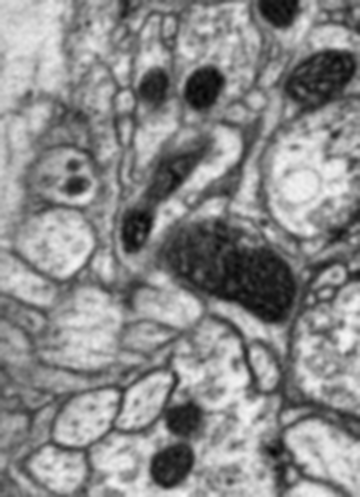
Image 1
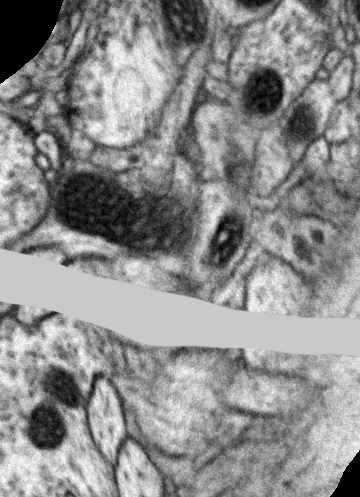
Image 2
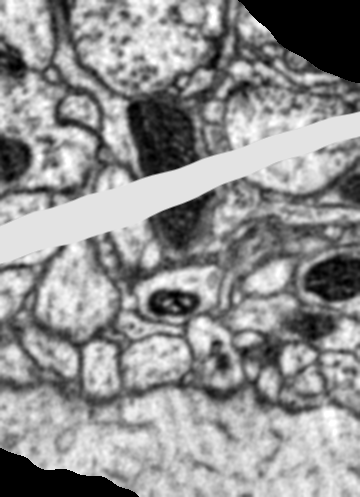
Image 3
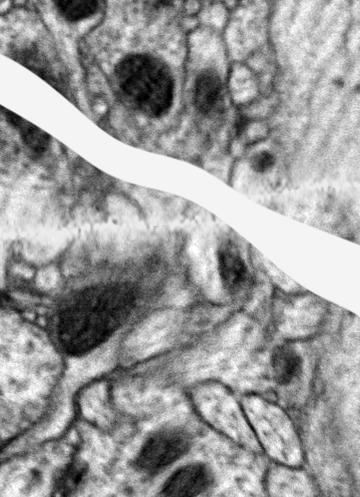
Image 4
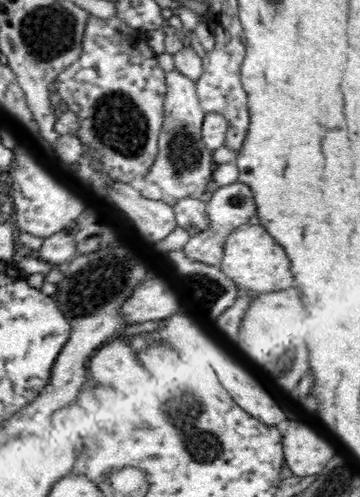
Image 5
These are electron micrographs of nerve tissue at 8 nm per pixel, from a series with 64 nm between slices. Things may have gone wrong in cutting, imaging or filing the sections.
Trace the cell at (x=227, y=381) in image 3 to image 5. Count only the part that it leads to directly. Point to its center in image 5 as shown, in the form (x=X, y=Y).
(x=232, y=206)

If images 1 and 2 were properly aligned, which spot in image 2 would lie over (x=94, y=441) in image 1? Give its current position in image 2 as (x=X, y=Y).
(x=119, y=490)

